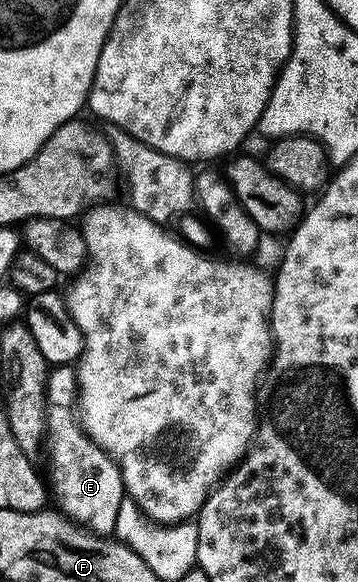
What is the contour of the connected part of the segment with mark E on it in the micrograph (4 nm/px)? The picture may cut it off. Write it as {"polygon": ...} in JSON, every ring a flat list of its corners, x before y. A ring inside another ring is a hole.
{"polygon":[[56,365,49,370,46,399,46,449,52,453,52,467,56,470,55,506,81,527,96,535,111,536,116,529,118,509,126,498,124,482,119,465,84,431,78,414,78,371,75,366]]}

